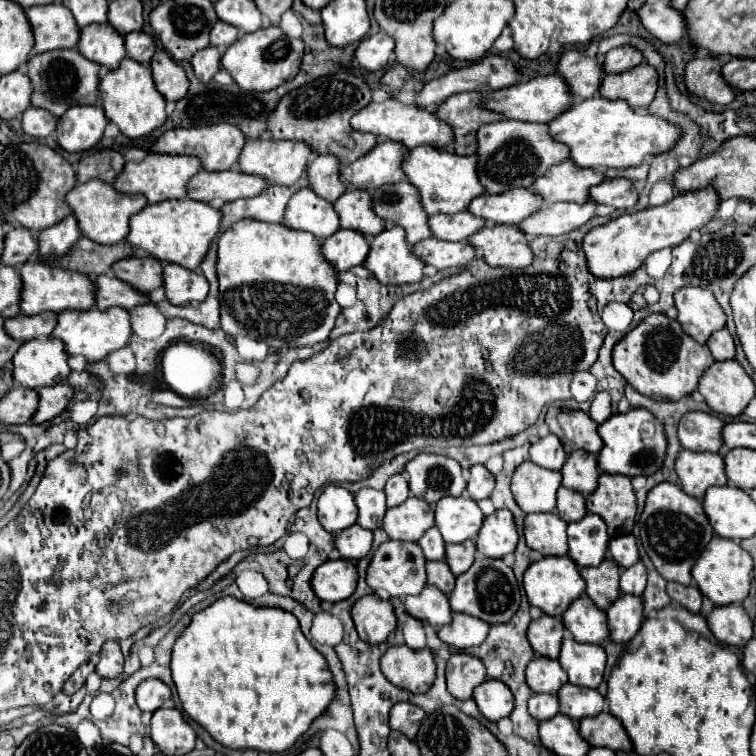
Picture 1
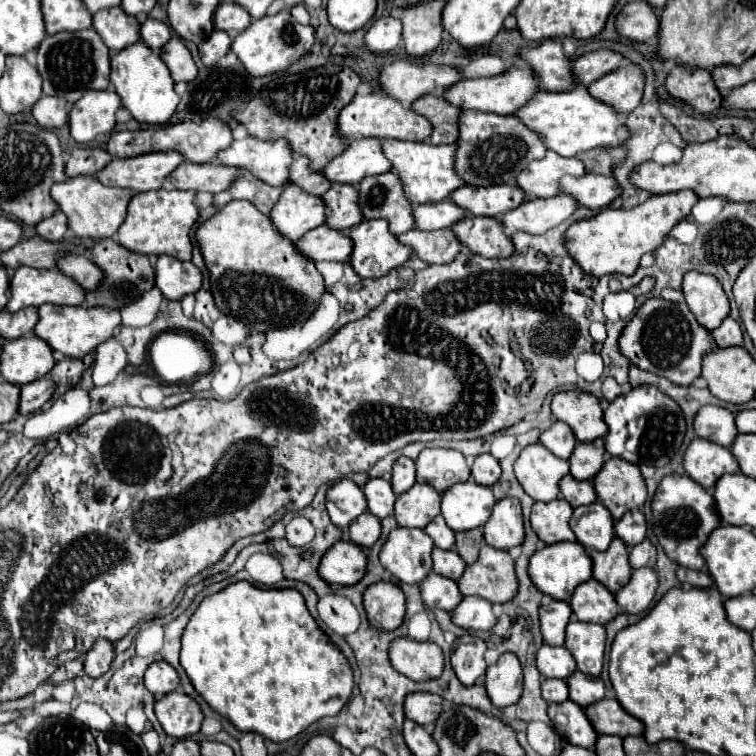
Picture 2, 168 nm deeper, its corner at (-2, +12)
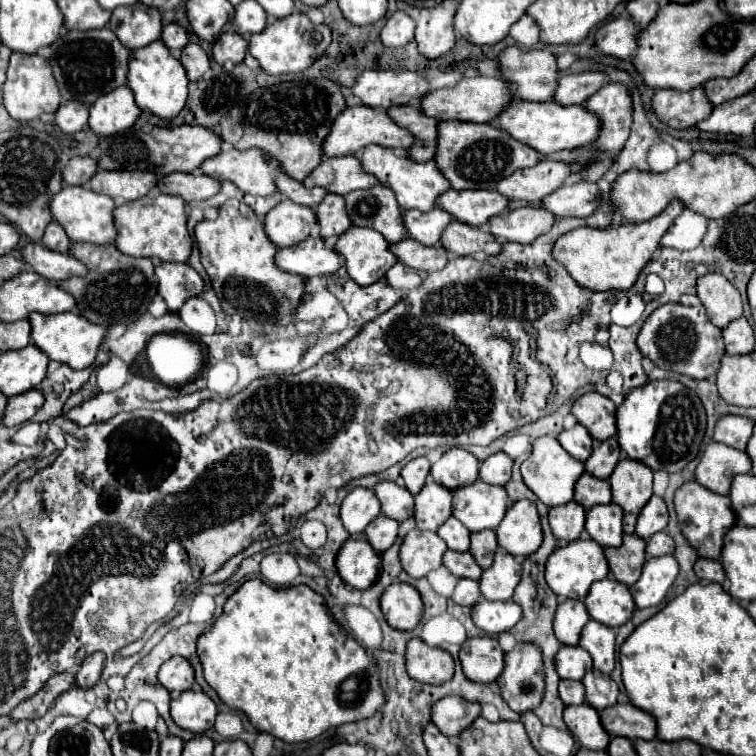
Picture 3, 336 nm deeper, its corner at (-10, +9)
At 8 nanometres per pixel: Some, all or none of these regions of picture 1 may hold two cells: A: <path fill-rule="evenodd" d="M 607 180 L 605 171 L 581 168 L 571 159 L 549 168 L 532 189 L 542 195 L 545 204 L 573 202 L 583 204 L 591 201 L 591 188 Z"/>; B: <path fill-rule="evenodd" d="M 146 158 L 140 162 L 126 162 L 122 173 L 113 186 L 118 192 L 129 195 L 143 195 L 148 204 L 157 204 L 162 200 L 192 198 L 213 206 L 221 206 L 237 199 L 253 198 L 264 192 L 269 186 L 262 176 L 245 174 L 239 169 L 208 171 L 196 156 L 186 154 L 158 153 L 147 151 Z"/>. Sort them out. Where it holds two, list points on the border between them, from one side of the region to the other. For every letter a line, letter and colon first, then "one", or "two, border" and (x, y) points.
A: one
B: two, border (203, 170), (199, 171), (187, 184), (188, 196)

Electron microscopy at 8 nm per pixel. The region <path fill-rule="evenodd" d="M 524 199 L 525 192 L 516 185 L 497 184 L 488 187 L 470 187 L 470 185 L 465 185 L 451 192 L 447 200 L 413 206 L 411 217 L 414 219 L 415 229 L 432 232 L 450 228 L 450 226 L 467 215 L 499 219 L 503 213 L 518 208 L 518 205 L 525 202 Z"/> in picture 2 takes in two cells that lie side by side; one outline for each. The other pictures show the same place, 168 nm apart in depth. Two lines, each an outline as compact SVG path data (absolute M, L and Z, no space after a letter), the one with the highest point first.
M497 184L488 187L465 185L450 193L449 199L468 215L497 218L524 203L525 192L516 185Z
M450 199L420 204L419 206L413 206L413 209L411 209L415 229L424 232L450 228L467 215L468 212L454 205Z

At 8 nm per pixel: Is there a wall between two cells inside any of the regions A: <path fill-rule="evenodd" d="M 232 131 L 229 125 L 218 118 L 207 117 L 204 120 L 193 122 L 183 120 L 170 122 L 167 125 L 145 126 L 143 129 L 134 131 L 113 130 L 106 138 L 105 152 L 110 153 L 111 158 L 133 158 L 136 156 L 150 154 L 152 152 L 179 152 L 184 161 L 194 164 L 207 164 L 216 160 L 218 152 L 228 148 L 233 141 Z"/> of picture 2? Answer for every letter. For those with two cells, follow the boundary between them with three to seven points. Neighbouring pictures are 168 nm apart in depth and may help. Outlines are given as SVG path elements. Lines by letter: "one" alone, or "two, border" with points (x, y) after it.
A: one

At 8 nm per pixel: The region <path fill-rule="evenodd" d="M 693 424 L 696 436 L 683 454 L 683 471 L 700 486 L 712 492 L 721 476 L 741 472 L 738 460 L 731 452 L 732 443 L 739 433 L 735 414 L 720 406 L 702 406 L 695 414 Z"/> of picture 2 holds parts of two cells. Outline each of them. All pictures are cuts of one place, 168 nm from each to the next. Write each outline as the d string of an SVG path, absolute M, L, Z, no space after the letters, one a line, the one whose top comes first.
M702 406L693 420L695 434L720 446L731 449L739 431L735 414L720 406Z
M698 435L689 443L683 458L684 474L711 492L721 476L741 472L731 449Z

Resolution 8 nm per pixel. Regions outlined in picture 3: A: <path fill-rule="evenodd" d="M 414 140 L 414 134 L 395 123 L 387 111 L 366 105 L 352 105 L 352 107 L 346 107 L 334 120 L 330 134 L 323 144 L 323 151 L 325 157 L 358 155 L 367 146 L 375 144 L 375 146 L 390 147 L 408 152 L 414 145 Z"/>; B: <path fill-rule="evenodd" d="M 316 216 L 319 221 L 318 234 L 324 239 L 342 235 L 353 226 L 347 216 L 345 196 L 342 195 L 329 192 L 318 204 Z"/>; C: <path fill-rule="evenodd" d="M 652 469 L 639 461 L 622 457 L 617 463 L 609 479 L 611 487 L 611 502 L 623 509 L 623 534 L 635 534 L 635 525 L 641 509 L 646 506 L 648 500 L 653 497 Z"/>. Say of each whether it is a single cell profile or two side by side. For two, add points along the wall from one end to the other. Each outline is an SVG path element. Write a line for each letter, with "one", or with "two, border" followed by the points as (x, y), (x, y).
A: one
B: one
C: one

